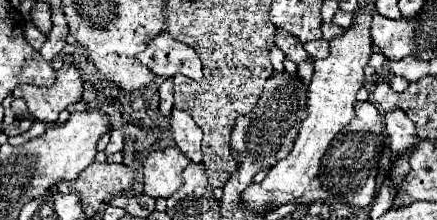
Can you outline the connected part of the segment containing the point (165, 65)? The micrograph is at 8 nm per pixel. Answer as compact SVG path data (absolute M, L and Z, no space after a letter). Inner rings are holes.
M166 31L154 37L148 47L136 57L158 77L170 79L176 75L186 75L194 81L202 79L200 57L188 45L170 39Z

